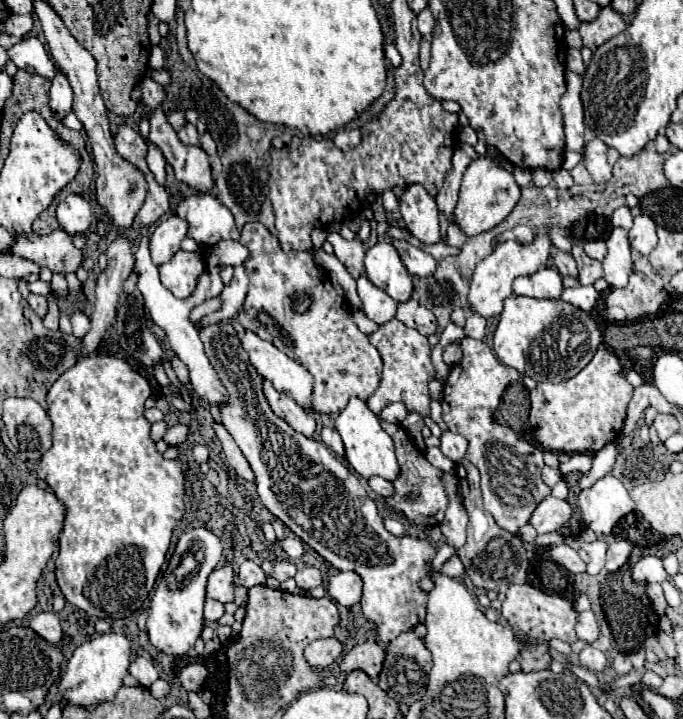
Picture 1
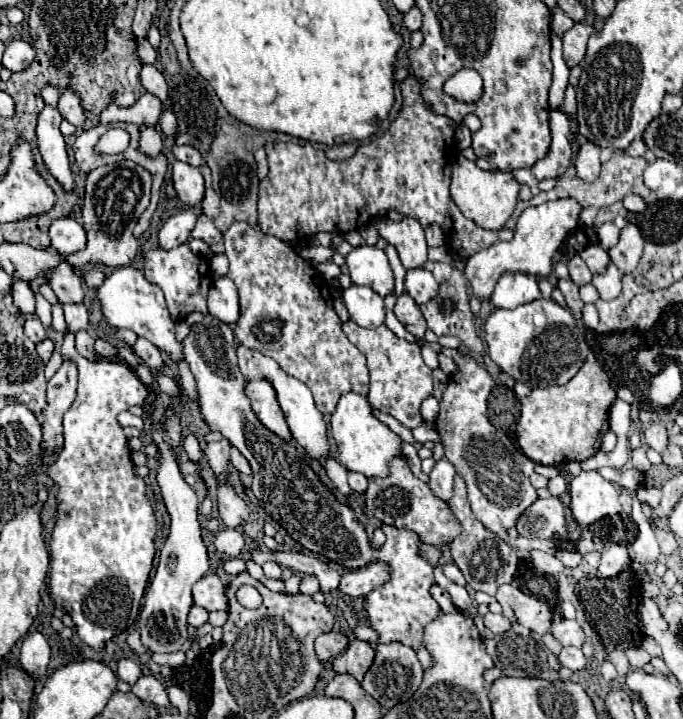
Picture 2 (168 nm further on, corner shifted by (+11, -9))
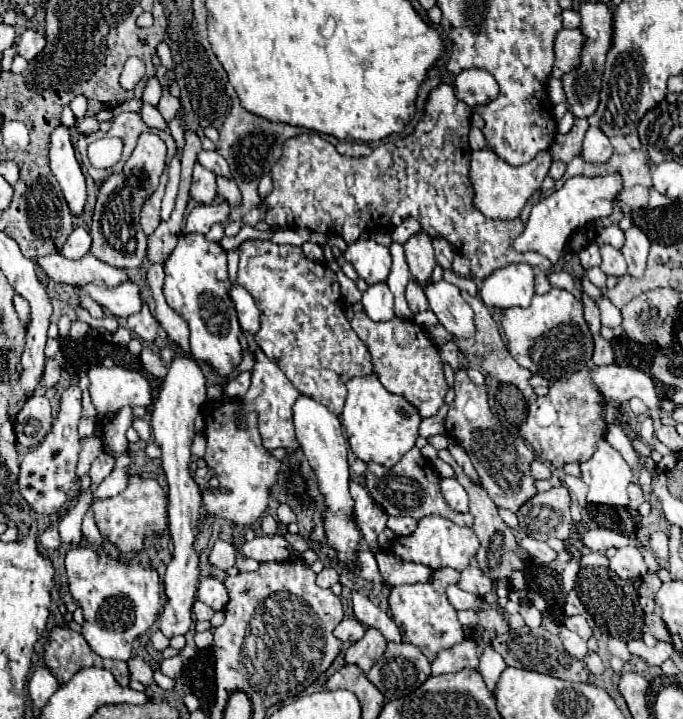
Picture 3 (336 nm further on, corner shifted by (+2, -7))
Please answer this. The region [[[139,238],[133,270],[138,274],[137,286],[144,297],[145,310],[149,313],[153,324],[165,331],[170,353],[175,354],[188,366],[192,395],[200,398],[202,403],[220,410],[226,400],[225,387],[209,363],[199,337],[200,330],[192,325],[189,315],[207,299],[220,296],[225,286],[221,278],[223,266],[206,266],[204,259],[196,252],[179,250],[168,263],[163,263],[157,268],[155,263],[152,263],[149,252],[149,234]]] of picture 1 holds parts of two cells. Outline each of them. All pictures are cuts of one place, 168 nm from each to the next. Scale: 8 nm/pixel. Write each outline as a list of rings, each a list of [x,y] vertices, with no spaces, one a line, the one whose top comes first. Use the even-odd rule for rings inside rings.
[[[149,234],[139,238],[138,248],[134,255],[133,270],[138,274],[137,286],[138,291],[144,297],[145,310],[149,313],[149,318],[151,318],[153,324],[165,331],[170,353],[175,354],[188,366],[189,379],[192,383],[192,395],[200,398],[202,403],[206,403],[208,406],[215,406],[220,410],[226,400],[225,387],[220,379],[217,378],[216,370],[213,370],[212,364],[209,363],[204,345],[199,337],[200,330],[192,325],[189,315],[194,308],[199,307],[207,299],[220,296],[220,292],[224,290],[225,286],[221,278],[223,266],[206,266],[205,271],[200,274],[192,295],[185,299],[177,299],[177,297],[172,295],[171,291],[168,291],[167,287],[160,283],[158,269],[155,263],[152,263],[149,252]]]
[[[179,250],[168,263],[161,264],[157,269],[160,283],[177,299],[185,299],[195,291],[206,264],[196,252]]]

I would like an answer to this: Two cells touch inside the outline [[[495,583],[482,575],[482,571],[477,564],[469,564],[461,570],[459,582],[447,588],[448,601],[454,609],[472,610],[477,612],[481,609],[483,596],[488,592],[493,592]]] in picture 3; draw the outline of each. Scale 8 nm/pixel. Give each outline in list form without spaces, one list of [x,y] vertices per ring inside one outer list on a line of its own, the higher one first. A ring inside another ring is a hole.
[[[474,563],[461,570],[459,582],[456,584],[459,585],[461,590],[474,593],[480,597],[486,596],[488,592],[493,592],[495,588],[495,583],[483,576],[479,566]]]
[[[457,584],[447,588],[447,597],[450,604],[452,604],[457,611],[472,610],[477,612],[481,609],[482,602],[484,601],[483,597],[461,590]]]

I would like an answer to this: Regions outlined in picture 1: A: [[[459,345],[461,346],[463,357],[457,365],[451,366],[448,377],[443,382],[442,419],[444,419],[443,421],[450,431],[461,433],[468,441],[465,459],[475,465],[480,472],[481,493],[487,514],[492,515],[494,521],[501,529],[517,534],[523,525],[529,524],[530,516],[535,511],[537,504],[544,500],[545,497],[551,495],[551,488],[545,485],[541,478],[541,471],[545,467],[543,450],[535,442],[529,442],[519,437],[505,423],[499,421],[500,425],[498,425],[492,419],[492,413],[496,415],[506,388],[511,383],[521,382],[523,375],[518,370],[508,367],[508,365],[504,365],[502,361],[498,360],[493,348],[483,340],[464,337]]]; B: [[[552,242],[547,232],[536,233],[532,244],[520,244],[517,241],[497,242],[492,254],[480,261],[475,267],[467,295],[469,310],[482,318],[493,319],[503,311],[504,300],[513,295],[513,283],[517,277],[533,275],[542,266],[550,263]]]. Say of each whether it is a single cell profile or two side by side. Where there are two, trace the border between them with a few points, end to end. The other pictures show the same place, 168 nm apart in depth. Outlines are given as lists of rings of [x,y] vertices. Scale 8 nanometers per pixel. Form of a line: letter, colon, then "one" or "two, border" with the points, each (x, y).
A: one
B: one

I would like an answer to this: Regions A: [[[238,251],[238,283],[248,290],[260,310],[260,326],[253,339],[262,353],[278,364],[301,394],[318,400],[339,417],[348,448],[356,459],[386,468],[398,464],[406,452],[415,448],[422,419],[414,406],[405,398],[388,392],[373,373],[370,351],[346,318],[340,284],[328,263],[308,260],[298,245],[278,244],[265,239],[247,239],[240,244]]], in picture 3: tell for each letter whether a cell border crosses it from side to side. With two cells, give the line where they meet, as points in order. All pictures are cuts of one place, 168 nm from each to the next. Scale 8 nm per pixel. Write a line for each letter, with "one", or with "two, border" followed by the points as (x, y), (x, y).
A: two, border (372, 373), (366, 377), (352, 377), (345, 384), (346, 394), (340, 416)

